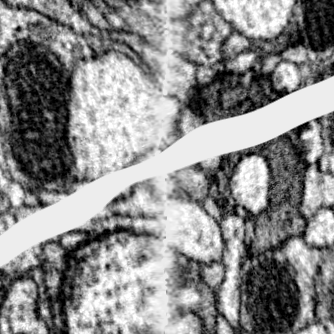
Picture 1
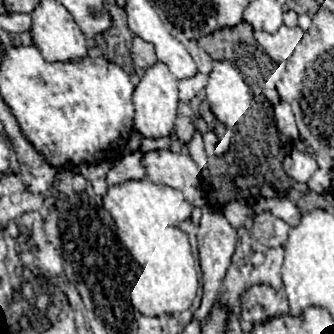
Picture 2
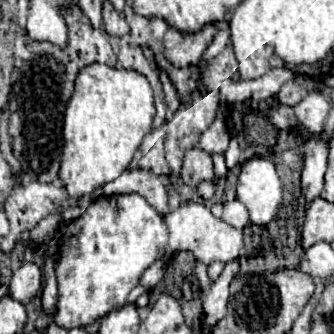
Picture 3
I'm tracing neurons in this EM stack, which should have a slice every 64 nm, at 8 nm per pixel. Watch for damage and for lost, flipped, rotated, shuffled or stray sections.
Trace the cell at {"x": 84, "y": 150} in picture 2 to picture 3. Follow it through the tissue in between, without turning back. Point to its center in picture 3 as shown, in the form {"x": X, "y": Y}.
{"x": 103, "y": 252}

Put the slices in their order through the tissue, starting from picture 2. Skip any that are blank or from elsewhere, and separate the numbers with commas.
2, 1, 3

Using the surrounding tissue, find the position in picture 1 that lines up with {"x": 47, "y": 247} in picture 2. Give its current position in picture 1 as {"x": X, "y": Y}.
{"x": 0, "y": 163}

